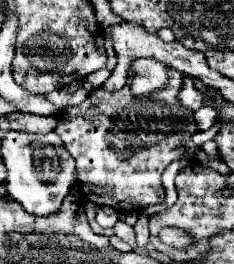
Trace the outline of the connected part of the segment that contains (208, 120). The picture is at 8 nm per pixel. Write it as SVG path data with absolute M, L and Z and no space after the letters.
M203 105L193 115L197 130L208 130L215 123L216 110L211 106Z

